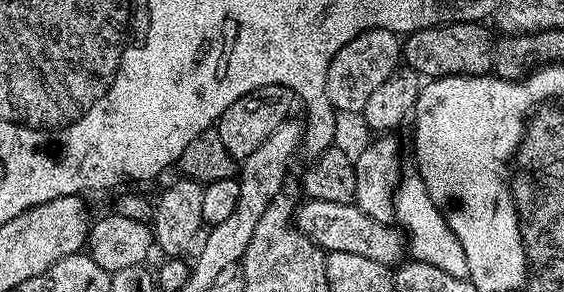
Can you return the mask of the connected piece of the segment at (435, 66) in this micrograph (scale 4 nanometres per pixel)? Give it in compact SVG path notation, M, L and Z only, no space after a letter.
M443 22L440 26L412 32L405 35L402 42L401 61L426 80L456 76L457 74L463 74L464 76L489 74L494 68L494 43L496 38L495 35L490 35L484 27L485 25L482 22Z

